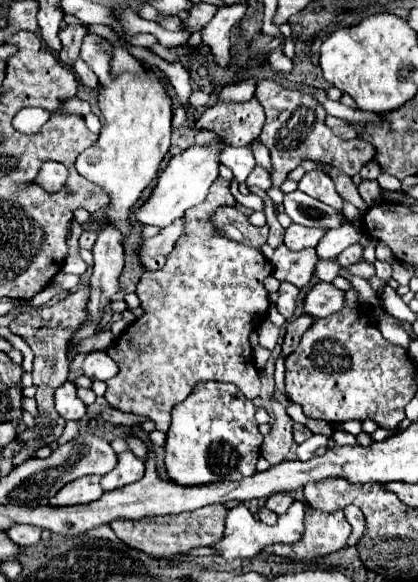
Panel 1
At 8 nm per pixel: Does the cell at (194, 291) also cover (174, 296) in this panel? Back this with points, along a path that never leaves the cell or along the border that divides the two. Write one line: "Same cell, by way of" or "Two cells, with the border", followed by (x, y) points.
Same cell, by way of (184, 296)

